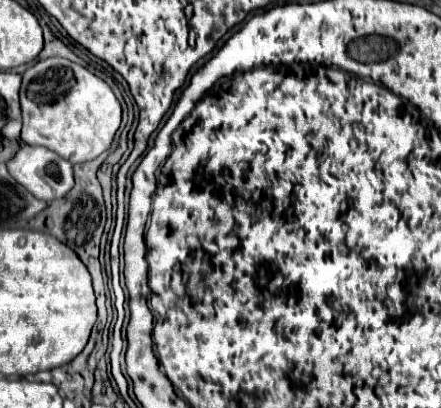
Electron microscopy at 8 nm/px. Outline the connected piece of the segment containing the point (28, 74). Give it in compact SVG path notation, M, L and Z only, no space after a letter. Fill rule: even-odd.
M46 58L24 72L20 106L24 122L22 142L44 146L72 164L94 160L106 152L122 118L122 108L110 86L66 58ZM64 78L66 82L62 82Z

